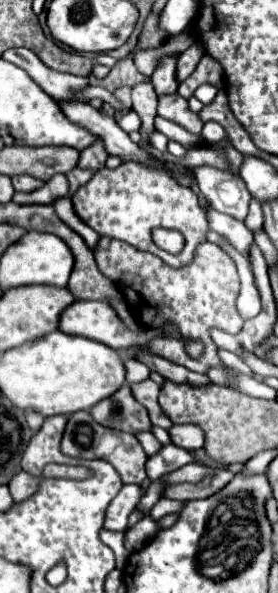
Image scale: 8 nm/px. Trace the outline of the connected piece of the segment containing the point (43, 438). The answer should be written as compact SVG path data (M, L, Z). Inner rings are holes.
M46 417L40 431L32 437L32 441L28 443L28 449L24 451L24 457L22 457L22 469L26 473L40 477L44 465L48 465L48 463L74 465L76 459L66 457L60 451L60 439L62 439L62 433L64 433L62 421L64 421L64 427L66 427L68 417Z

